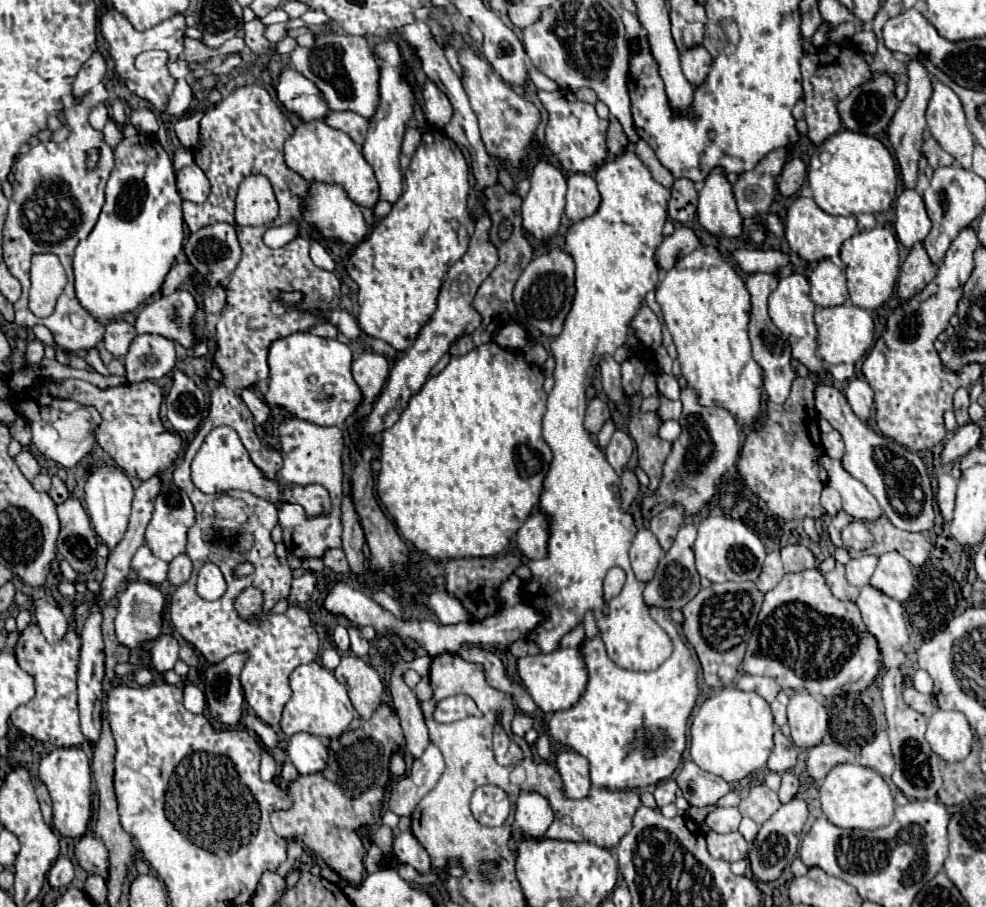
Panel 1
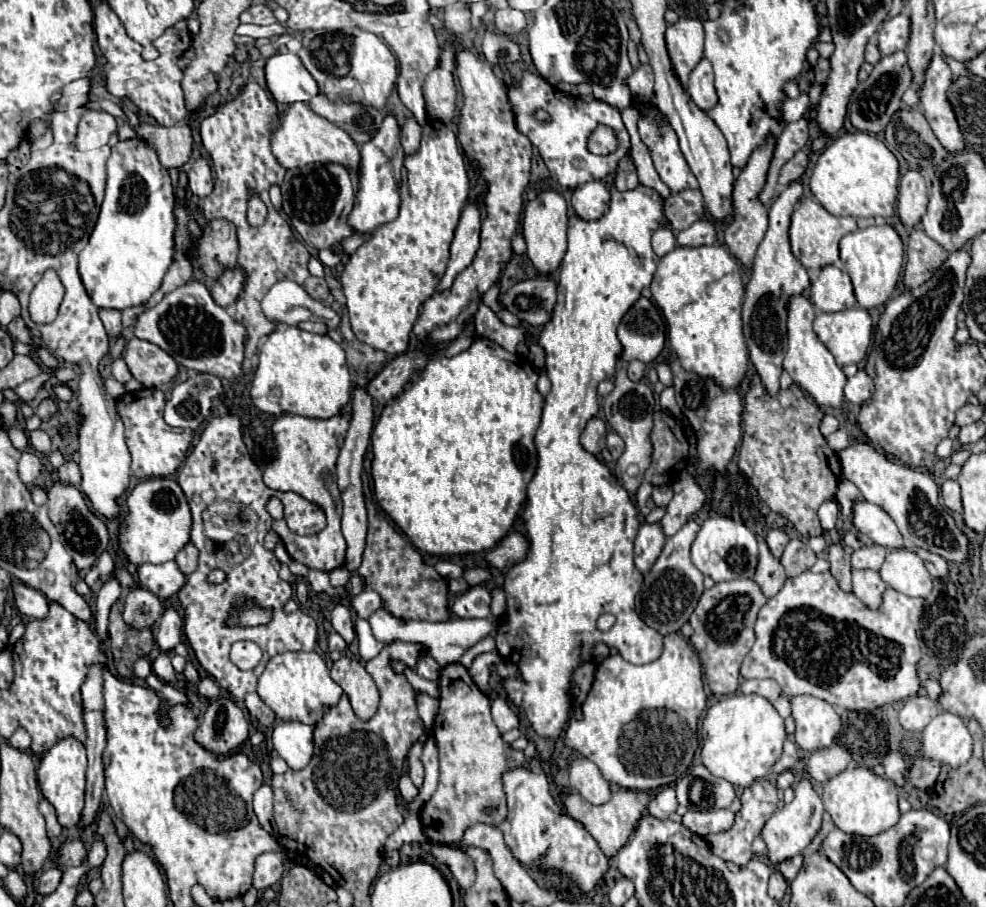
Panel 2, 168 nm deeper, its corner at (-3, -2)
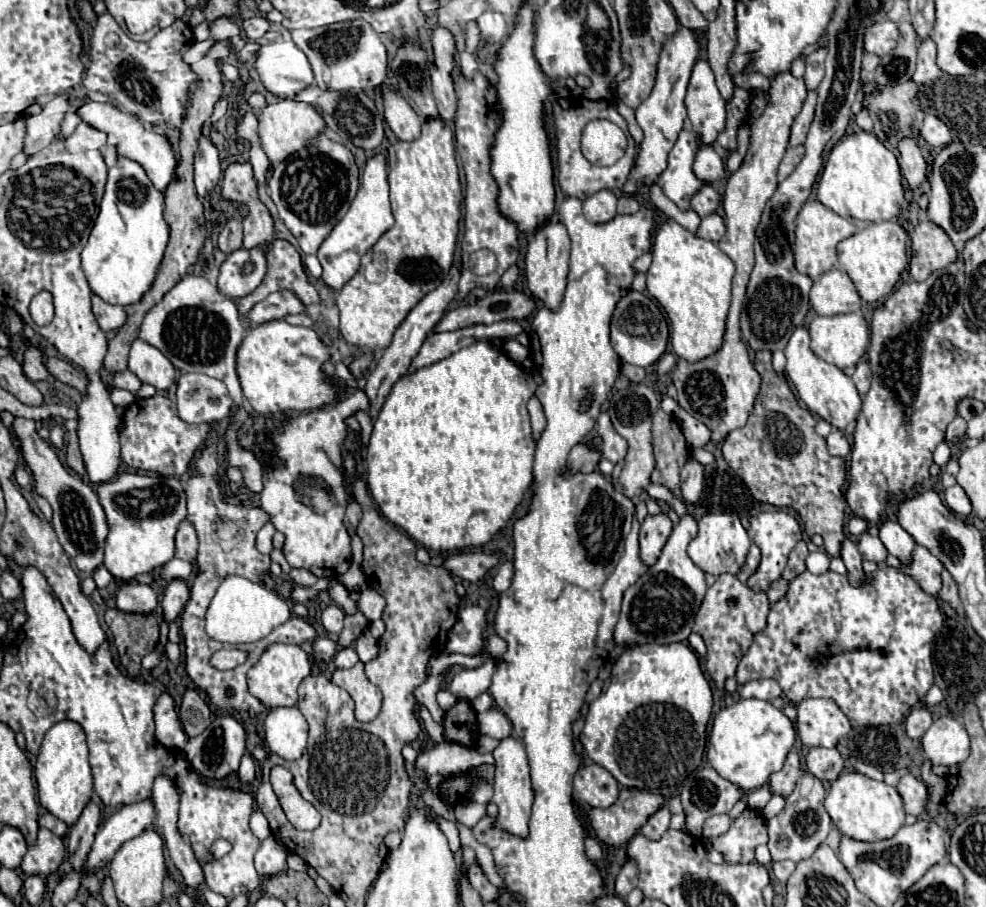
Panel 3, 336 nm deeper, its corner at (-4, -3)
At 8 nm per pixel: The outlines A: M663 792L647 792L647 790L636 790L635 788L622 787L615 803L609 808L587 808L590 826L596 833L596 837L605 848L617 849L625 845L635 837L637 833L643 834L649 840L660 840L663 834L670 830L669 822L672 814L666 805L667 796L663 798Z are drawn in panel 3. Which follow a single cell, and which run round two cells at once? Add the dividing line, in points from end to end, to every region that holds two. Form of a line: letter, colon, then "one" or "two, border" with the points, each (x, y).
A: two, border (665, 805), (663, 804), (657, 809), (637, 830), (638, 832)

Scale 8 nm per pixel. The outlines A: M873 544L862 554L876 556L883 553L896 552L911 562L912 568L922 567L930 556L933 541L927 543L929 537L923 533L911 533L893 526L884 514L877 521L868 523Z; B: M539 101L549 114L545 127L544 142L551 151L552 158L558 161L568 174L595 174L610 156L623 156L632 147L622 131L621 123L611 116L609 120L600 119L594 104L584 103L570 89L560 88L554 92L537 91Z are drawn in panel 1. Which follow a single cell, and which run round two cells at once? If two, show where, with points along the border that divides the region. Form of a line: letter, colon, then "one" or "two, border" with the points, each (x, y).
A: one
B: two, border (609, 119), (605, 133), (605, 144), (610, 155)

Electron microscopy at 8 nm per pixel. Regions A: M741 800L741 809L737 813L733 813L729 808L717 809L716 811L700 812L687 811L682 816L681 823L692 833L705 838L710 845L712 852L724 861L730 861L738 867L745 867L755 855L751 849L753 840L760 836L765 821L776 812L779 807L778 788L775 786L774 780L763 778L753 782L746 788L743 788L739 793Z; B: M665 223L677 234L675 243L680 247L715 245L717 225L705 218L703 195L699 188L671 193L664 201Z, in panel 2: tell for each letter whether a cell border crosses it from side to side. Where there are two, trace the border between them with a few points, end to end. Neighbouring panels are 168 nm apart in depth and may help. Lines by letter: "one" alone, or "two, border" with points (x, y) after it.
A: two, border (735, 813), (734, 821), (730, 828), (704, 837)
B: two, border (704, 218), (696, 220), (677, 234)

